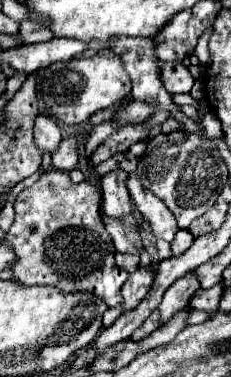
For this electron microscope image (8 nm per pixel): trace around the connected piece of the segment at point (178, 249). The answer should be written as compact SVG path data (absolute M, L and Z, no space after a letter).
M179 230L177 238L171 242L173 254L183 254L193 244L193 234L189 230Z

